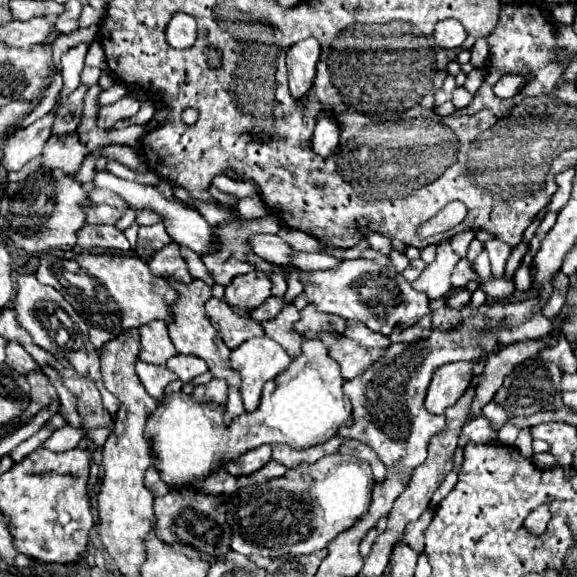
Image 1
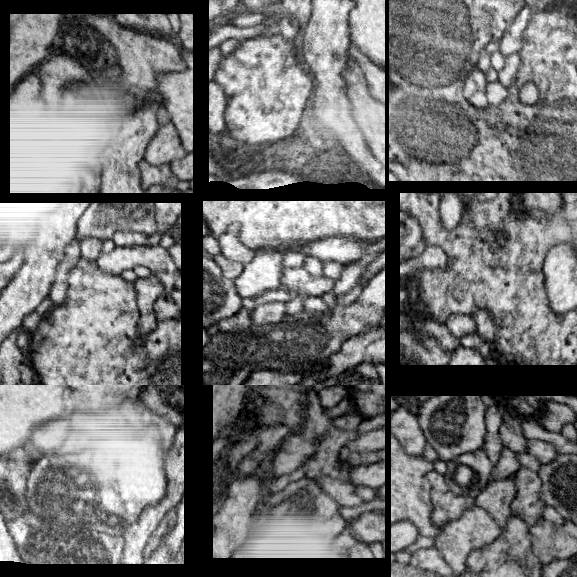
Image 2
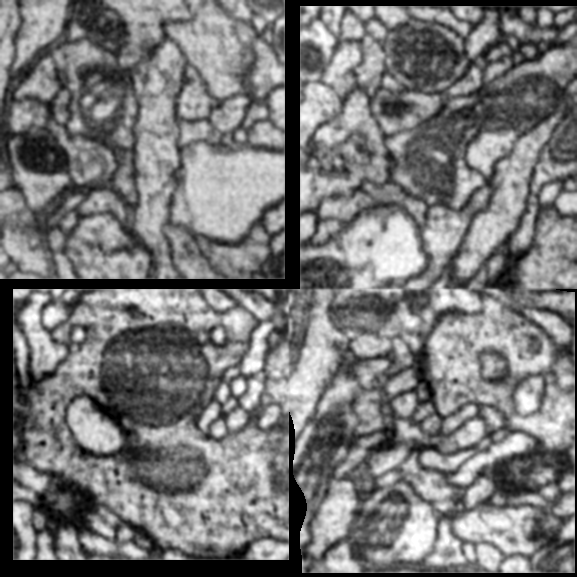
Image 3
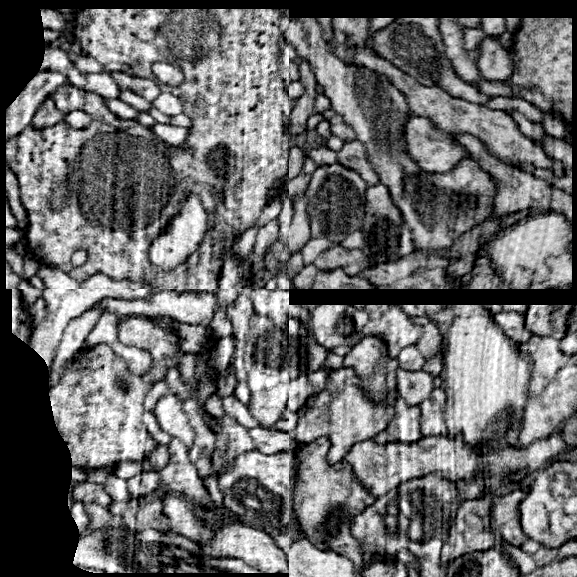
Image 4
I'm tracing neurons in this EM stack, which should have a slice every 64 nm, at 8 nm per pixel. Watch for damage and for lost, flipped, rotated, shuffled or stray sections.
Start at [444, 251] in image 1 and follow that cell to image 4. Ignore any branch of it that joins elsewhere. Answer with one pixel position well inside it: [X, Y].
[321, 153]

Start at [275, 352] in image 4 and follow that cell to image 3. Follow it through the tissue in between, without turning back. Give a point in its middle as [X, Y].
[516, 530]

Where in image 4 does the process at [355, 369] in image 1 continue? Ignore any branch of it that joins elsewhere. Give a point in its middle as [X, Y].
[387, 237]

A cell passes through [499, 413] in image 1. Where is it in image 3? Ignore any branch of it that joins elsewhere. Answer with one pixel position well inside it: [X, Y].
[549, 194]

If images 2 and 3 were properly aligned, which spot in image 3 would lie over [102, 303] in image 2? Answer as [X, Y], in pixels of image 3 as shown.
[565, 244]

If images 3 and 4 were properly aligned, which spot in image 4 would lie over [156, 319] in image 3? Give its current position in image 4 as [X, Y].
[62, 177]

